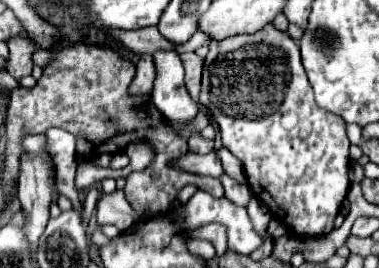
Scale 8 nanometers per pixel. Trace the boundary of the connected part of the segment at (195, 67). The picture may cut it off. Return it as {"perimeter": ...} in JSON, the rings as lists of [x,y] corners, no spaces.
{"perimeter":[[[181,53],[181,63],[185,67],[185,85],[193,101],[199,101],[199,89],[201,89],[201,71],[205,59],[195,53]]]}

